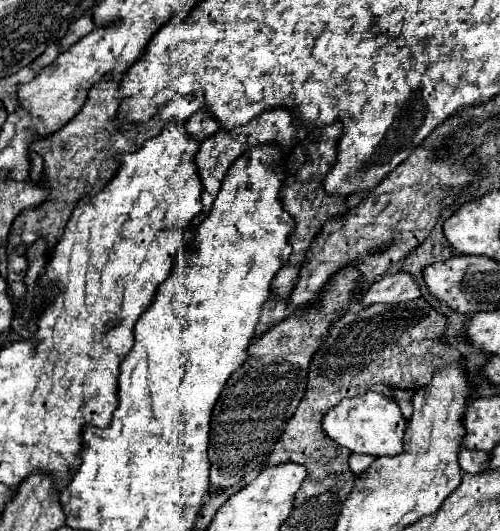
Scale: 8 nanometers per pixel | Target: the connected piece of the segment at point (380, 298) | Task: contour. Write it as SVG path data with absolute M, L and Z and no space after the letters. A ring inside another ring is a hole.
M388 272L378 282L370 284L368 292L362 296L362 304L370 306L376 302L388 302L388 304L400 304L408 302L412 298L420 296L420 286L408 272Z

